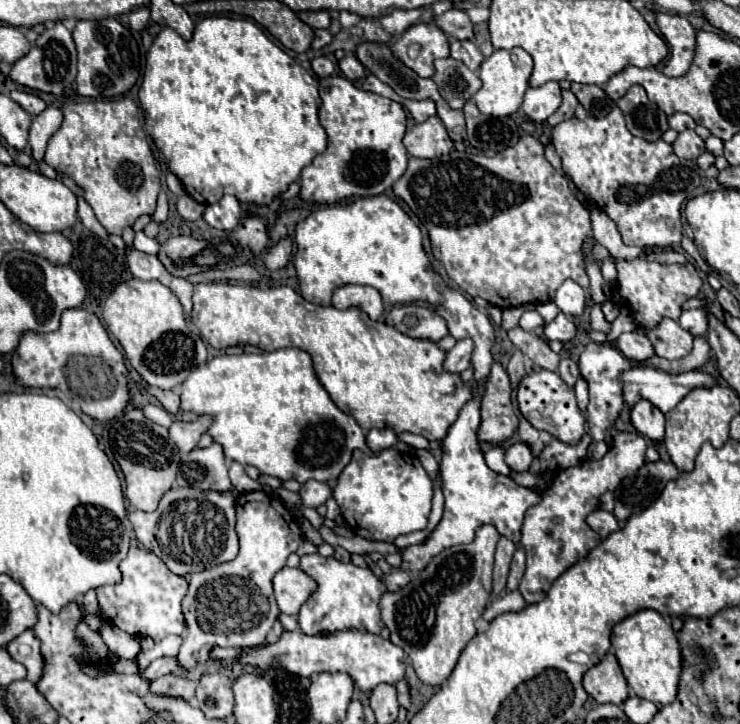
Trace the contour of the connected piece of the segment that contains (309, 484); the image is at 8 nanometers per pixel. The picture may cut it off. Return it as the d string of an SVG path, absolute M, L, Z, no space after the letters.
M307 480L305 484L301 484L301 490L299 490L299 496L303 500L305 506L311 506L311 508L319 508L325 504L325 500L331 496L331 488L323 482L317 482L317 480Z

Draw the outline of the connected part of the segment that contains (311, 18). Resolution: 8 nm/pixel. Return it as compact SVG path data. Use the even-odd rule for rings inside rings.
M321 10L321 12L299 12L297 16L311 28L329 28L329 24L331 24L331 16L325 10Z

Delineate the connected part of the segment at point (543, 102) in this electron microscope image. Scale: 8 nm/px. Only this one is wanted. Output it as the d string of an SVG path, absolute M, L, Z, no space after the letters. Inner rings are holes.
M545 82L539 88L529 88L523 100L523 112L535 120L547 120L561 106L561 88L557 82Z

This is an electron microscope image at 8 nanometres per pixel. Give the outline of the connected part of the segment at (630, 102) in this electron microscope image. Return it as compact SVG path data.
M631 86L617 106L625 116L627 130L647 142L659 140L663 132L669 130L667 114L663 114L663 110L659 110L659 106L647 98L641 86Z

